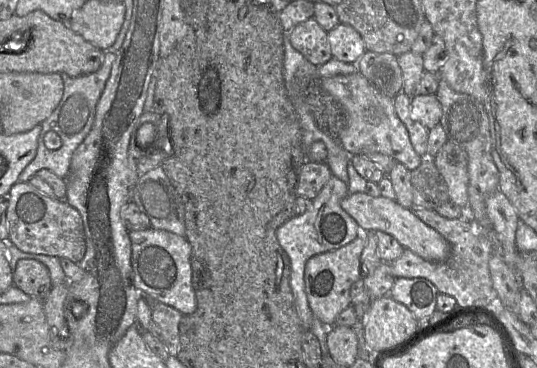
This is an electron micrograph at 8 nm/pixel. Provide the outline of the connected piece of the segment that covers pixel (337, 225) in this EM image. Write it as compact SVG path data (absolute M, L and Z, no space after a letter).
M332 175L326 182L319 194L312 199L310 207L302 214L297 214L276 231L276 237L288 254L291 262L291 288L295 298L296 311L305 329L310 329L313 322L313 313L309 307L307 296L305 293L304 271L307 261L318 254L322 254L331 250L336 250L347 245L356 239L360 233L363 233L356 221L341 207L341 201L349 194L348 184Z

